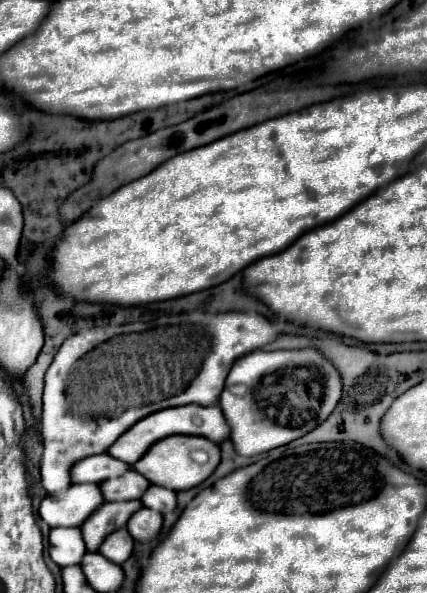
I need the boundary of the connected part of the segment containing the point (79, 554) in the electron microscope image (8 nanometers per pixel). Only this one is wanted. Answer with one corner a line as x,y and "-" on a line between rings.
52,529
50,531
50,557
60,567
68,565
80,565
80,559
86,555
84,539
80,535
80,529

